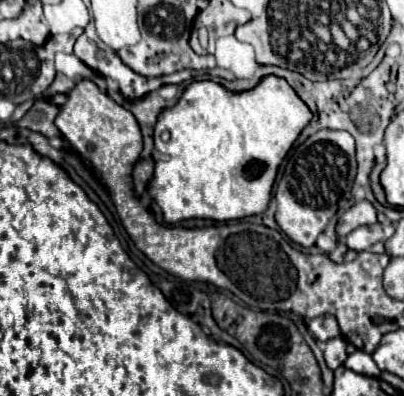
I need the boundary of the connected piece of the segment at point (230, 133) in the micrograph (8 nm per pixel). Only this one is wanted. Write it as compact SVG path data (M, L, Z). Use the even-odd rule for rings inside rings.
M265 75L253 89L249 91L241 91L241 93L233 93L229 89L225 89L223 85L215 83L215 81L191 81L183 95L179 97L179 101L161 111L161 115L157 117L157 123L155 123L155 131L153 131L153 137L155 137L155 171L153 171L153 177L149 179L147 183L147 193L151 197L151 201L161 209L161 215L163 215L163 221L165 223L179 223L179 221L185 221L185 219L211 219L211 221L231 221L231 219L243 219L243 217L249 217L249 215L259 215L267 209L269 205L269 199L271 199L271 189L273 189L273 183L275 183L275 177L277 177L277 169L279 169L282 161L287 155L287 151L291 149L295 139L299 137L299 133L303 131L303 127L311 121L313 113L309 111L309 107L301 101L301 97L295 93L295 89L283 79L283 77L277 77L277 75ZM167 131L169 133L169 141L163 141L161 139L161 133Z

